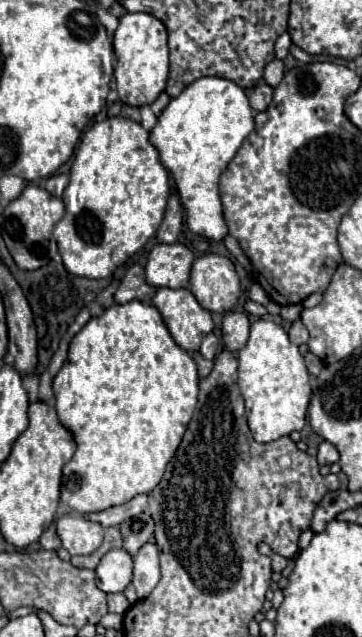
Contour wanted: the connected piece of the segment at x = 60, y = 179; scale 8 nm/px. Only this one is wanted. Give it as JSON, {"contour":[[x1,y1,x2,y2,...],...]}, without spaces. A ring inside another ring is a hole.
{"contour":[[54,174,54,176,50,176,48,180,46,180,46,190,52,194,52,196,62,196,62,192,64,192,64,188,66,188,66,184,68,184,68,176,66,174]]}

